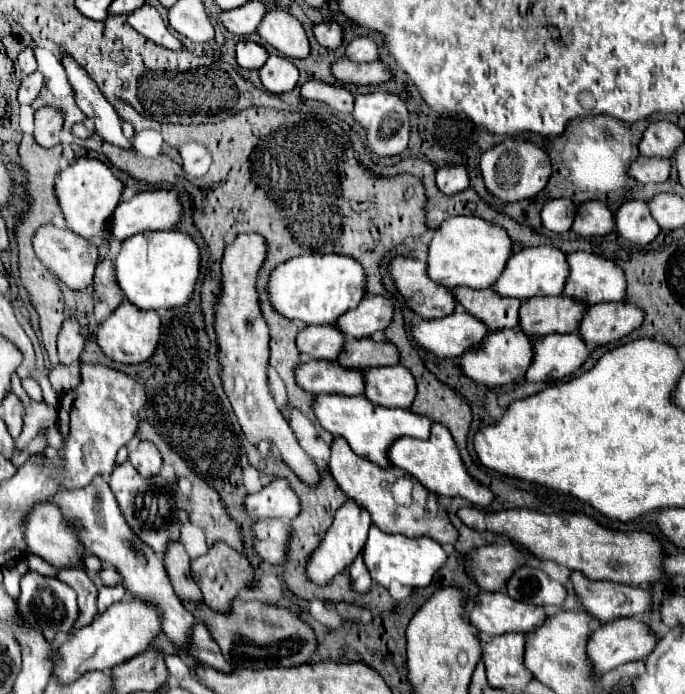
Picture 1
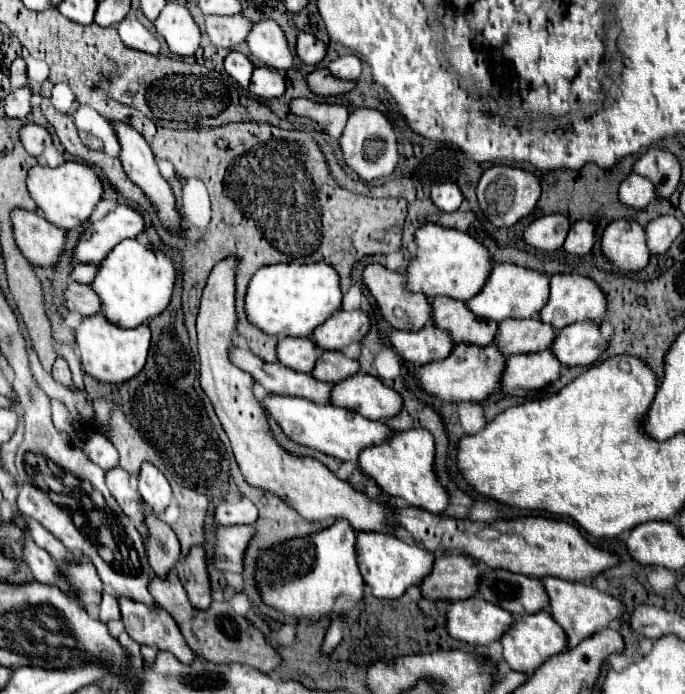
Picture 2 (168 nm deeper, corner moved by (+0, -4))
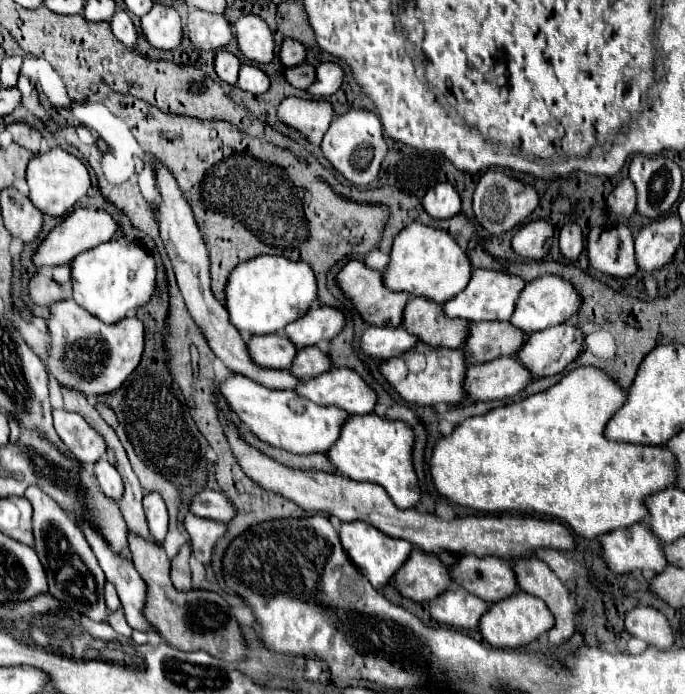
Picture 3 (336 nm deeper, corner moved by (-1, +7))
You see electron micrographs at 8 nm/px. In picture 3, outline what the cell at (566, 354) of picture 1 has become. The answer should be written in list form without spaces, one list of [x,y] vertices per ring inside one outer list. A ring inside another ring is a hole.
[[[505,356],[503,360],[493,360],[491,364],[467,368],[463,390],[467,398],[475,402],[491,402],[515,396],[529,380],[531,376],[519,368],[519,360],[515,360],[515,356]]]

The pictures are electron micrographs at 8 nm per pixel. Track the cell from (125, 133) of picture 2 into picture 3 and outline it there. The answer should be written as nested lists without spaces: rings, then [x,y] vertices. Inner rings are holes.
[[[163,164],[155,166],[157,172],[157,186],[161,192],[161,206],[159,206],[159,230],[161,230],[161,240],[163,246],[169,254],[175,278],[177,278],[177,286],[183,294],[185,306],[191,314],[191,318],[195,320],[197,328],[201,330],[201,334],[205,336],[209,348],[215,352],[217,358],[221,358],[221,362],[237,374],[249,376],[269,388],[279,388],[279,390],[293,390],[295,384],[299,384],[299,380],[295,380],[295,376],[291,376],[287,370],[267,370],[267,368],[255,368],[255,364],[251,364],[251,358],[247,356],[245,350],[245,342],[241,340],[239,332],[235,332],[235,328],[231,328],[231,322],[227,320],[227,310],[223,308],[221,302],[215,300],[211,288],[209,288],[209,258],[207,258],[207,248],[203,242],[203,236],[195,224],[193,212],[189,208],[189,204],[185,202],[183,194],[179,192],[179,186],[175,184],[175,178],[171,176],[171,172],[167,172],[167,168]]]

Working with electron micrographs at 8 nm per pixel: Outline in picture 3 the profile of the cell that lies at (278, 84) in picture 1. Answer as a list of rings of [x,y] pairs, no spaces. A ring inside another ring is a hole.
[[[243,64],[239,70],[239,80],[237,80],[237,88],[251,92],[251,94],[263,94],[269,88],[269,76],[259,70],[253,64]]]

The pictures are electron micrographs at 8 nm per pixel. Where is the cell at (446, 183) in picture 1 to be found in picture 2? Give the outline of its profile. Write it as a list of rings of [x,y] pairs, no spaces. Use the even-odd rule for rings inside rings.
[[[438,183],[438,185],[432,185],[432,201],[438,209],[450,213],[450,211],[456,211],[462,203],[462,191],[458,185],[454,183]]]

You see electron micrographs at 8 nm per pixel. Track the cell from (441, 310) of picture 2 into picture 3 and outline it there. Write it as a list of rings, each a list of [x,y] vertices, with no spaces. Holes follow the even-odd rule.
[[[411,296],[403,310],[403,328],[431,348],[451,350],[463,344],[463,332],[467,332],[463,320],[443,320],[443,306],[415,296]]]

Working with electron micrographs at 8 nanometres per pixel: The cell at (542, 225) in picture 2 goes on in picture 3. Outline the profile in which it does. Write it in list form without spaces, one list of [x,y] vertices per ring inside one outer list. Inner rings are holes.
[[[545,220],[525,224],[513,236],[513,250],[525,260],[543,260],[553,244],[553,228]]]

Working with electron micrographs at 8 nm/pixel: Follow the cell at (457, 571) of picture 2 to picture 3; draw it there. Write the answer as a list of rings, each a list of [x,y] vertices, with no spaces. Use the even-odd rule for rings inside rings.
[[[415,550],[405,566],[395,572],[393,584],[401,596],[413,602],[431,602],[451,586],[447,572],[443,572],[443,562],[437,556]]]

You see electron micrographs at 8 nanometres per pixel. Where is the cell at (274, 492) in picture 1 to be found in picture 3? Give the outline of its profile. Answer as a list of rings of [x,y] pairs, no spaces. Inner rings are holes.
[[[203,490],[203,492],[199,492],[191,498],[189,512],[193,512],[199,518],[217,520],[217,522],[227,524],[227,522],[231,522],[231,516],[235,514],[235,508],[231,508],[231,504],[227,504],[227,500],[223,500],[221,492]]]

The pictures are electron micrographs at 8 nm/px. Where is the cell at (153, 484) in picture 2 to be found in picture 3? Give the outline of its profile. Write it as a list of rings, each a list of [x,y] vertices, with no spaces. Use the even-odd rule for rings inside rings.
[[[147,494],[143,498],[143,508],[145,508],[145,516],[147,516],[147,524],[149,524],[149,532],[153,536],[153,540],[157,544],[163,542],[165,534],[167,534],[167,508],[165,502],[161,500],[159,494]]]

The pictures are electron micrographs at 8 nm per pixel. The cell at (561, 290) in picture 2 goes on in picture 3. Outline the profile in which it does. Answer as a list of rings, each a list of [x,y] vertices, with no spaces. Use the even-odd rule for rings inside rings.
[[[541,276],[531,284],[525,284],[525,288],[519,294],[519,300],[515,302],[515,312],[509,318],[509,324],[529,336],[531,332],[541,332],[545,328],[567,322],[575,316],[577,308],[579,294],[575,292],[575,288],[571,288],[571,284],[567,284],[567,280],[563,280],[561,276]]]

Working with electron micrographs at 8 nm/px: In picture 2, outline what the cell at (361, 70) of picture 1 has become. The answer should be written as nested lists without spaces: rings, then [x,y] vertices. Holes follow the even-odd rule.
[[[314,69],[308,75],[308,85],[314,93],[318,95],[340,95],[340,93],[348,93],[356,87],[358,81],[346,81],[346,79],[336,79],[328,69]]]

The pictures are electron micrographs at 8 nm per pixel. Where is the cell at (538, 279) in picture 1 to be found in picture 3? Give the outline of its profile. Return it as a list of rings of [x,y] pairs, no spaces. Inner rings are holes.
[[[473,270],[469,284],[455,298],[443,304],[443,312],[447,318],[461,318],[467,322],[507,322],[511,318],[511,308],[515,308],[515,300],[523,288],[525,282],[519,276],[509,276],[505,272],[493,270]]]

